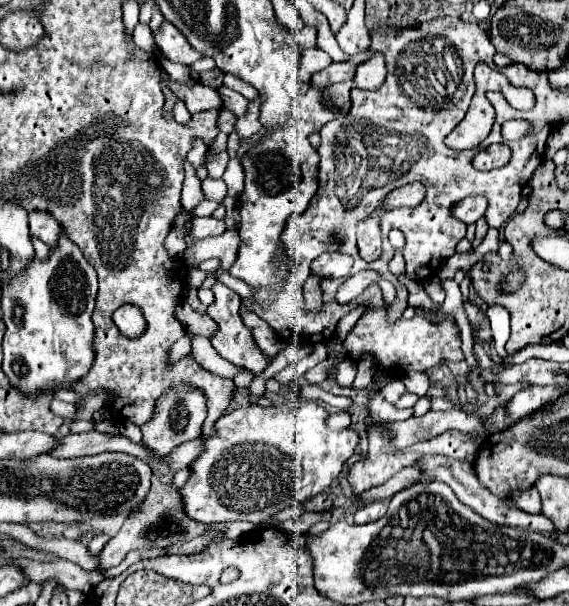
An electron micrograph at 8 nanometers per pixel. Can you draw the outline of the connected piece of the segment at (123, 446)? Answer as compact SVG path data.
M98 431L80 433L80 435L70 433L68 437L60 437L58 445L52 449L50 455L58 459L72 459L72 457L84 457L84 455L98 455L104 451L130 453L150 463L150 455L140 443L132 443L128 437L122 437L122 435L104 435Z

